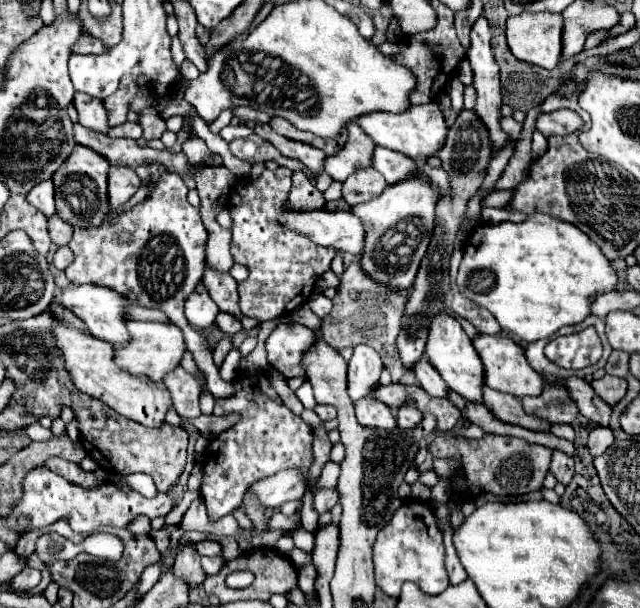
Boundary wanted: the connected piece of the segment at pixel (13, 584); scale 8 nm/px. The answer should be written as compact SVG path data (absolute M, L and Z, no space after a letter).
M26 566L20 574L16 574L16 576L10 580L8 586L10 586L12 590L24 592L24 590L32 590L34 586L38 586L38 582L40 582L40 572L38 572L36 568Z

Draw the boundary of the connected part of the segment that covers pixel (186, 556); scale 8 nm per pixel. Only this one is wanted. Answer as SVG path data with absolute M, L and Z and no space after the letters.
M184 544L184 548L176 554L176 562L174 562L174 572L184 578L190 586L202 584L204 582L204 570L200 566L200 554L196 550L196 544Z

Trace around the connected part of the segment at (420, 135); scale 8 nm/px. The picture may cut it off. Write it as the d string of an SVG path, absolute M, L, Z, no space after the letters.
M438 102L426 104L426 106L408 106L406 112L370 112L366 116L358 116L360 128L378 144L396 152L402 152L410 158L428 158L434 156L442 146L444 146L444 138L446 138L446 124L444 124L444 116L442 110L438 106Z

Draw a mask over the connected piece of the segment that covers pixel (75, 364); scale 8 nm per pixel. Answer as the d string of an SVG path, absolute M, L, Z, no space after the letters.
M54 320L52 334L56 340L56 348L64 354L66 372L70 374L78 390L102 400L104 404L114 408L118 414L130 420L136 420L148 428L156 428L164 422L166 410L172 404L172 400L170 400L170 392L162 382L154 384L148 376L132 376L130 372L120 370L112 360L114 348L108 342L98 340L88 332L80 332L76 328L62 324L60 320Z

